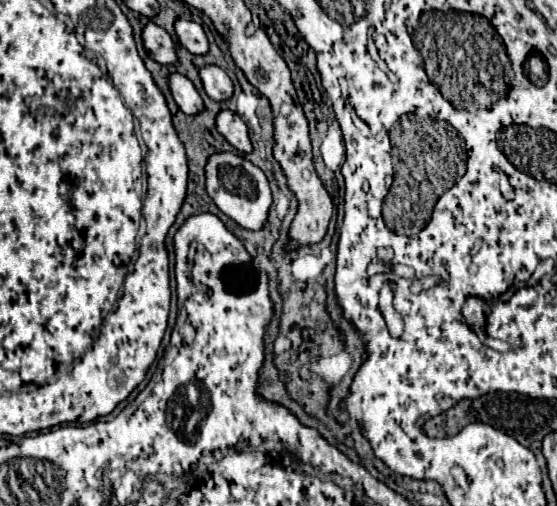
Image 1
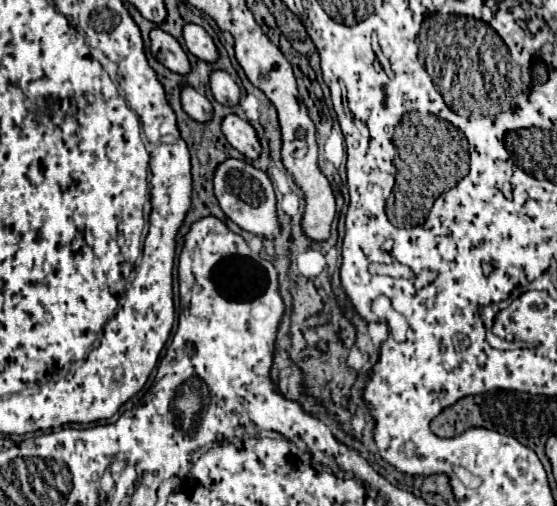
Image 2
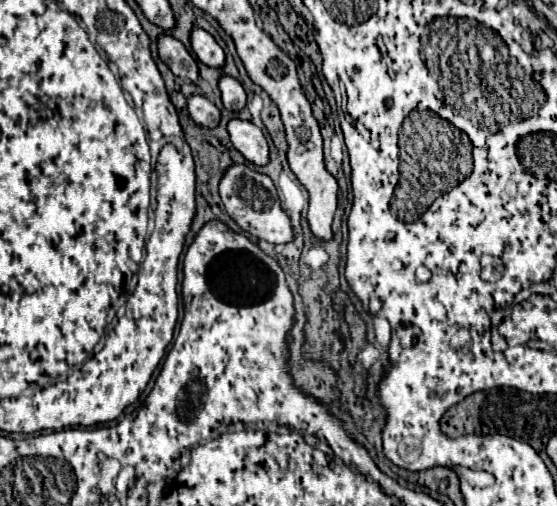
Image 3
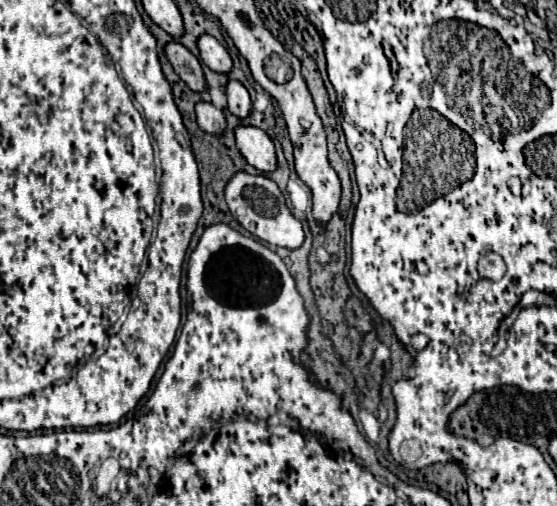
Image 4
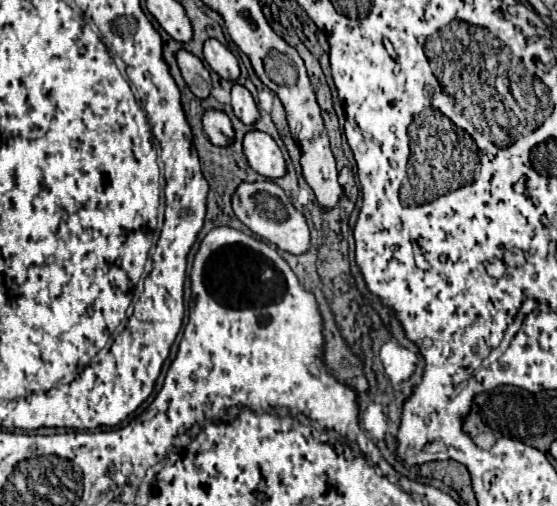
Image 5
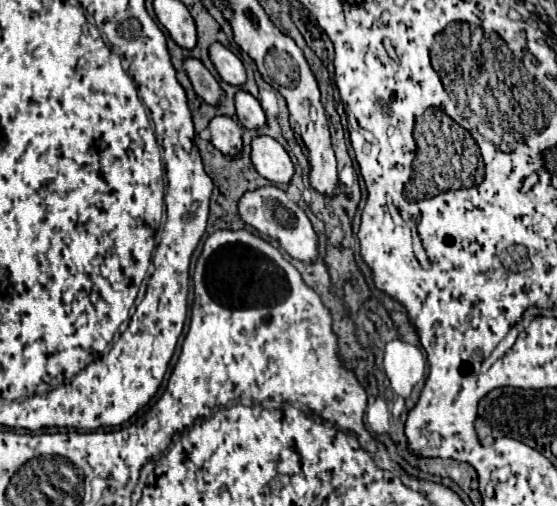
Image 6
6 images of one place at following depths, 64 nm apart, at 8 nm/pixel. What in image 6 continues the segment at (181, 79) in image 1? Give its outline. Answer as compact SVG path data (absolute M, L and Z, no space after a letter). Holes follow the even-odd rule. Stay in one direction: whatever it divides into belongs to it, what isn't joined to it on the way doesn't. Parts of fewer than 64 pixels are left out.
M216 116L210 122L212 144L228 158L240 158L242 152L242 126L226 116Z

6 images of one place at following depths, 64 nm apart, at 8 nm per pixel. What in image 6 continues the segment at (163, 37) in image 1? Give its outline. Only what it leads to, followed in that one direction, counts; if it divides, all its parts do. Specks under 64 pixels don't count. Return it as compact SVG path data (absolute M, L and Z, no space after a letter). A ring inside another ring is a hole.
M186 58L184 68L188 72L188 78L190 78L196 94L200 98L204 98L208 104L218 106L218 102L222 98L222 88L218 84L218 80L204 68L204 64L196 58Z

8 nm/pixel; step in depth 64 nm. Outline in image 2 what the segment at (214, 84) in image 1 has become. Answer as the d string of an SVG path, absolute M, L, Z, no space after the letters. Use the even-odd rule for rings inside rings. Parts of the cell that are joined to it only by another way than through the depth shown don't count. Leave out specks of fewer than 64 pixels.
M214 70L210 76L210 88L214 92L214 98L224 104L224 106L238 106L240 104L240 86L234 82L234 78L228 72L222 70ZM216 74L216 78L214 78Z

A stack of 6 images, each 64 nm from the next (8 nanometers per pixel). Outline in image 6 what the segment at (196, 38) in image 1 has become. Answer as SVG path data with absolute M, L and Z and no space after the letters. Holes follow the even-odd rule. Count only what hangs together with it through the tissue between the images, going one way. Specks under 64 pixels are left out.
M212 44L210 48L210 60L214 62L218 74L222 76L224 82L234 84L234 86L244 86L246 82L246 68L240 62L236 54L232 54L228 48L222 44Z

